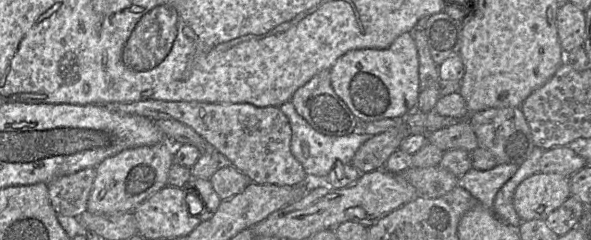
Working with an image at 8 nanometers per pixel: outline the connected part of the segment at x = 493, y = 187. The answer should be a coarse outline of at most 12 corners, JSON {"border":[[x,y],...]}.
{"border":[[515,164],[469,169],[458,180],[491,210],[498,190],[518,170]]}

